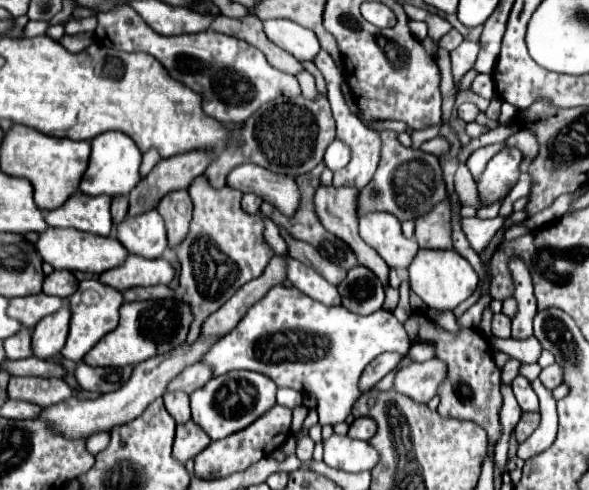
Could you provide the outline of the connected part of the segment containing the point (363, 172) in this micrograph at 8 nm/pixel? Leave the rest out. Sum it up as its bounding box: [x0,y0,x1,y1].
[314,49,382,189]

